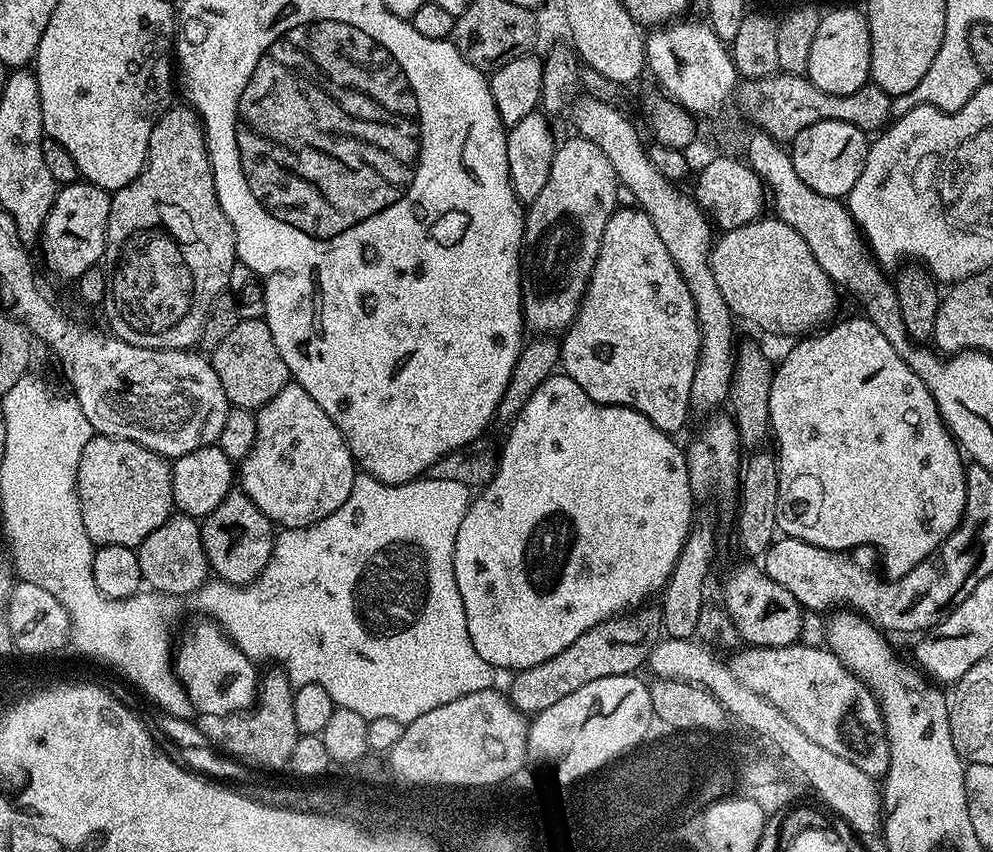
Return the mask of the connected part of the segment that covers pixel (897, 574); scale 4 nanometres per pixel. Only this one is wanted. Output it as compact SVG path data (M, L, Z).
M857 314L849 320L842 321L841 324L835 324L833 323L831 327L824 330L829 330L829 332L821 331L819 334L797 339L793 343L797 344L792 348L792 368L784 372L784 396L774 394L770 398L772 432L774 433L774 444L776 440L777 449L775 448L775 451L778 453L780 469L780 493L778 494L780 513L776 523L784 536L810 542L814 546L831 552L844 554L849 550L860 550L863 544L869 544L870 547L880 551L880 560L884 563L885 573L883 572L883 575L888 580L900 580L906 574L910 574L914 566L918 566L937 551L945 538L960 525L968 497L966 460L956 441L952 439L952 433L944 425L944 420L940 417L940 411L930 390L924 385L922 378L918 378L918 374L914 374L914 370L906 366L898 350L894 350L894 346L886 342L886 334L882 334L882 330L878 330L878 326L874 326L874 322L863 314Z

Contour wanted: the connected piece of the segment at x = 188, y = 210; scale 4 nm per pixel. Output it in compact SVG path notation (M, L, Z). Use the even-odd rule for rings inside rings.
M191 107L172 108L160 113L156 120L154 130L150 134L150 146L148 157L144 163L144 169L125 188L111 193L110 218L108 219L108 237L104 243L104 258L102 267L105 276L108 277L108 295L104 297L102 311L108 319L107 327L111 335L117 336L122 342L130 346L142 346L143 348L183 348L185 350L196 346L200 335L204 332L204 323L216 304L216 299L224 292L224 287L232 280L232 271L238 268L238 257L236 255L236 239L234 238L234 226L230 226L230 218L222 210L218 202L218 194L214 188L214 174L208 157L208 143L204 137L204 125L200 117L192 111Z

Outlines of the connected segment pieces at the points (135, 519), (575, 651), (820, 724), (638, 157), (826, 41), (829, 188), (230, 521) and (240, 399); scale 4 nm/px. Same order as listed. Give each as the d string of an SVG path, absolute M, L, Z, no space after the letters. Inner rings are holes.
M93 435L82 450L76 475L78 502L82 506L82 526L90 534L93 545L109 544L137 549L149 534L154 534L162 522L174 511L172 502L172 464L165 457L159 456L140 444L129 440L119 440L113 436Z
M640 606L627 614L617 614L611 620L604 620L598 626L586 630L586 634L574 638L574 642L570 642L562 654L546 662L538 662L538 666L519 669L513 675L515 677L508 689L512 705L524 715L537 714L588 682L615 675L630 676L638 670L635 668L643 669L648 653L662 632L659 607L648 607Z
M804 643L785 648L741 647L731 657L732 673L742 686L762 694L766 702L774 702L802 734L809 736L810 742L818 742L818 746L838 754L838 758L854 762L864 774L874 778L887 776L891 752L875 692L827 647L811 648Z
M588 95L579 97L572 106L575 131L594 142L609 159L617 181L634 194L633 200L647 214L659 238L669 250L671 260L678 266L683 280L694 298L696 317L700 324L700 350L694 381L691 383L691 413L699 418L715 413L728 399L735 364L732 323L734 317L714 279L711 266L711 246L714 242L712 226L705 211L673 181L665 178L649 160L647 147L642 144L637 128L622 114L619 107L600 102Z
M836 8L833 12L825 11L820 18L818 34L814 34L814 42L810 46L808 59L808 80L818 86L826 94L854 94L863 84L869 83L872 71L870 70L870 30L868 17L863 11L856 8Z
M814 122L814 126L806 126L806 130L802 130L802 134L798 134L796 139L791 141L792 165L794 170L798 170L798 178L802 178L802 182L806 182L810 190L844 198L854 186L854 182L858 182L858 174L862 174L869 143L866 133L850 122Z
M233 490L214 506L209 516L200 520L202 546L206 550L208 567L226 584L249 584L257 580L270 562L274 525L272 519L245 492Z
M239 319L237 323L210 352L210 359L229 403L233 407L254 412L274 398L290 382L291 376L286 362L282 361L278 348L274 346L266 320Z

